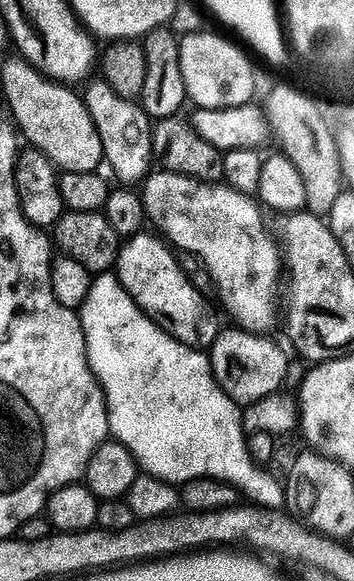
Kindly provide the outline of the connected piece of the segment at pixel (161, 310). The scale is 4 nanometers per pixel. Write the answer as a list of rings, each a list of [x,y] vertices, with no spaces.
[[[135,235],[124,241],[115,269],[117,279],[141,311],[180,344],[198,350],[212,348],[223,327],[222,321],[217,321],[218,309],[213,309],[205,301],[204,294],[189,281],[188,274],[177,261],[178,253],[160,235],[147,235]]]

